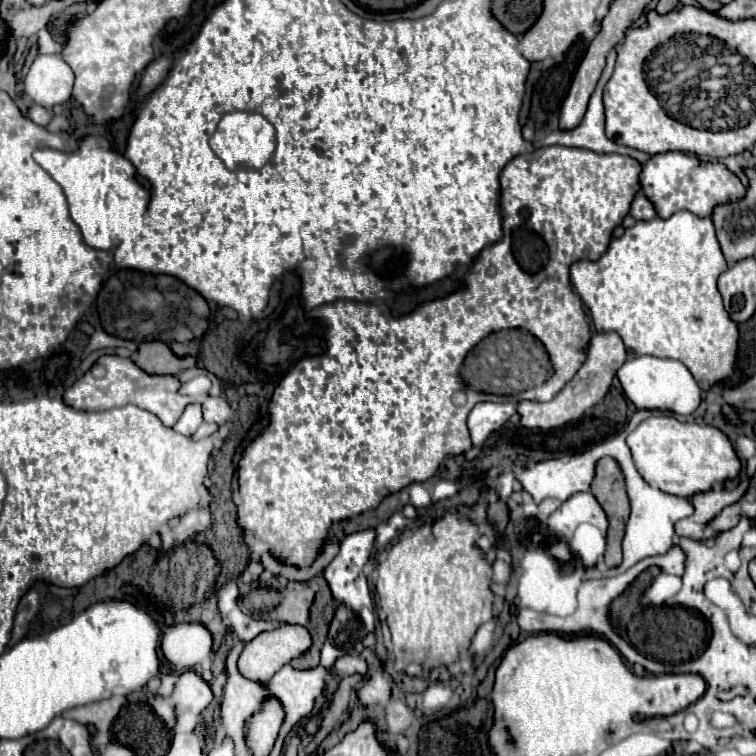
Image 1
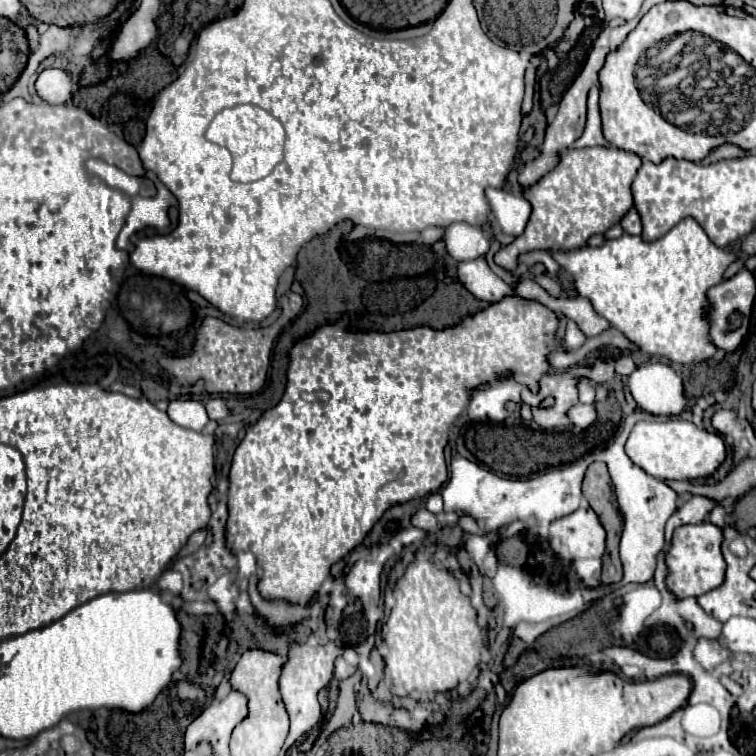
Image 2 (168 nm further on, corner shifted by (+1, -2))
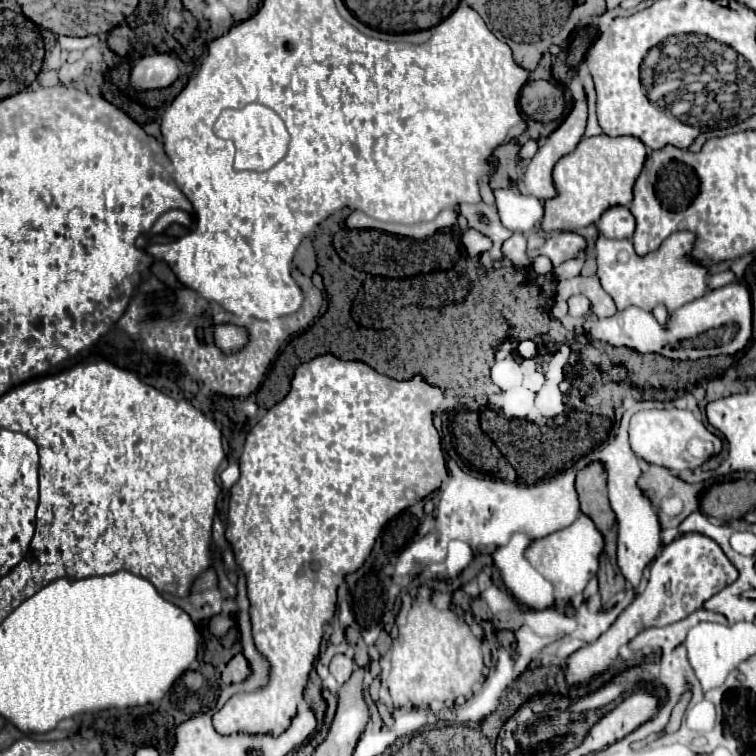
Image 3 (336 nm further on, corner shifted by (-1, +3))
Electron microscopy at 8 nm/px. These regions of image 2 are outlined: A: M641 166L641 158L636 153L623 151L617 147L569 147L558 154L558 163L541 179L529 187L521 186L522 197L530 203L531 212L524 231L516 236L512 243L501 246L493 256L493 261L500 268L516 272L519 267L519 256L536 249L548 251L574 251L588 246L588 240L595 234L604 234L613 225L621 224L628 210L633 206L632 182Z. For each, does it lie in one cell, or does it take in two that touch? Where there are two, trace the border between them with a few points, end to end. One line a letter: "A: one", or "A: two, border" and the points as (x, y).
A: one

